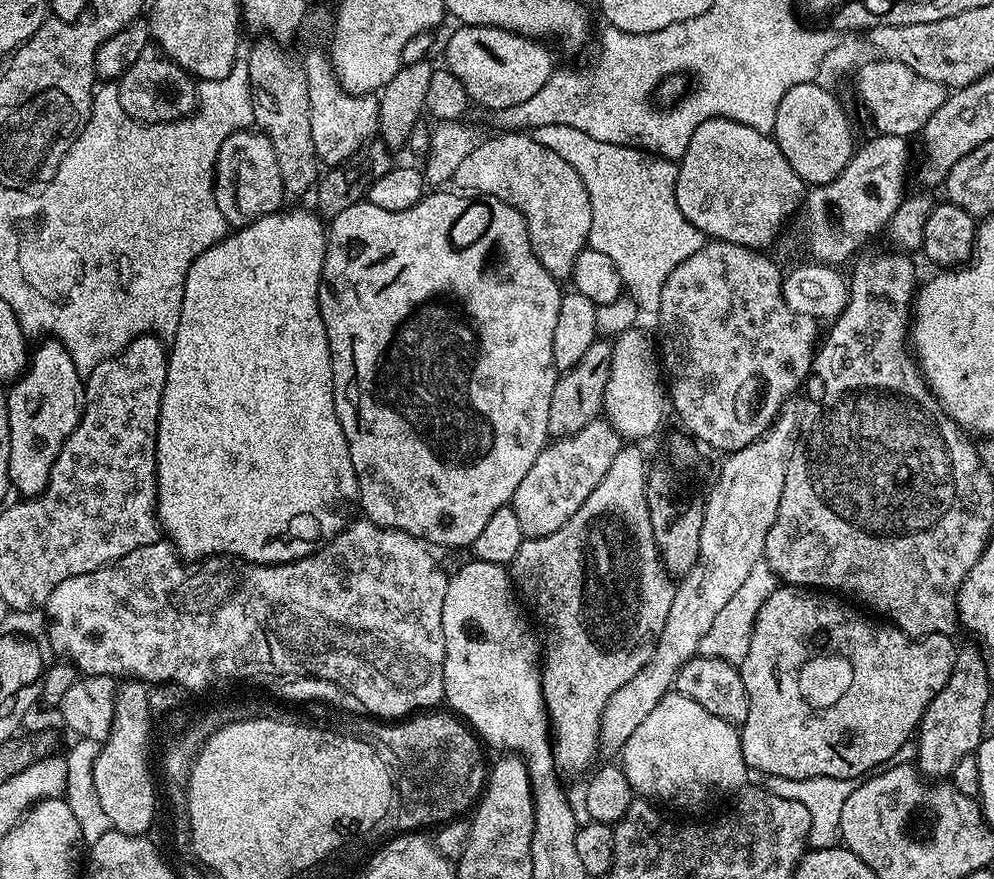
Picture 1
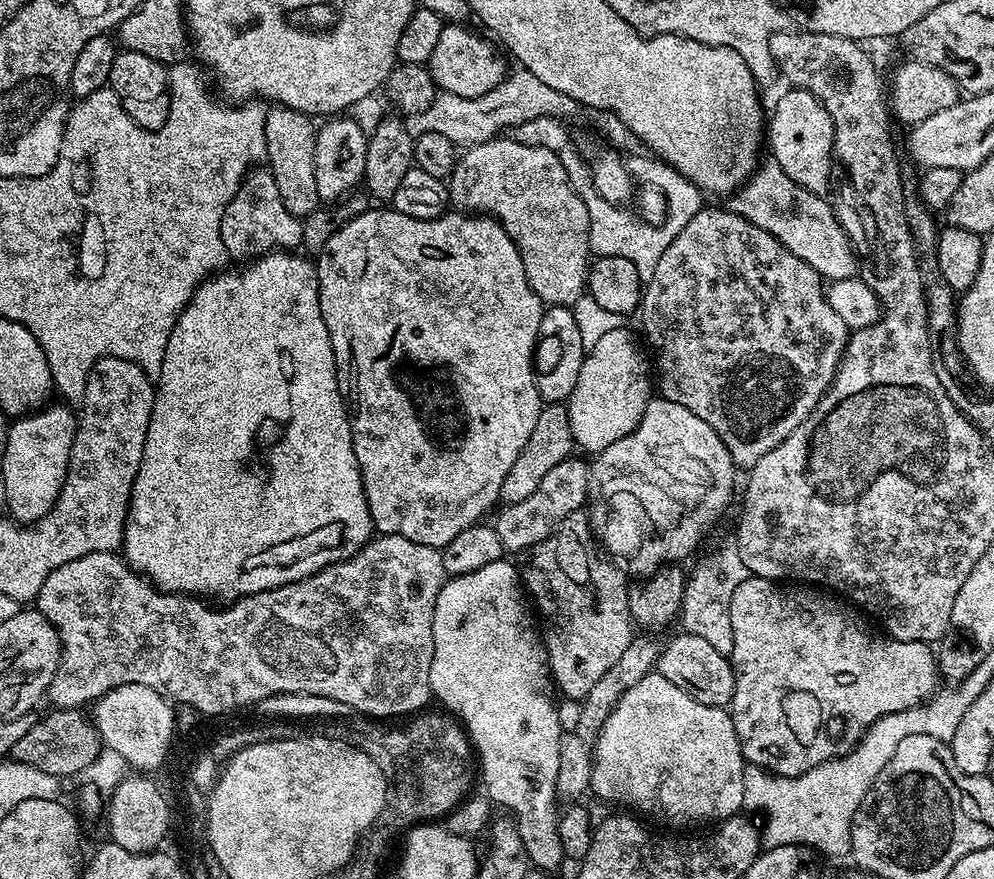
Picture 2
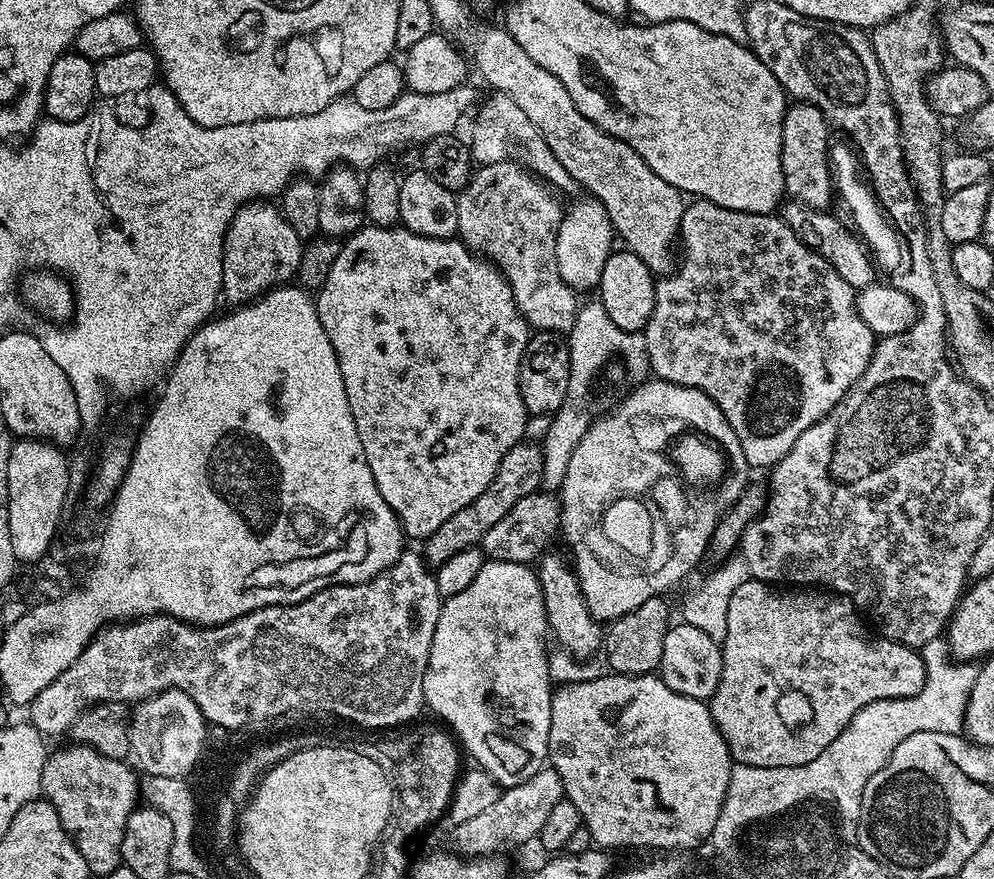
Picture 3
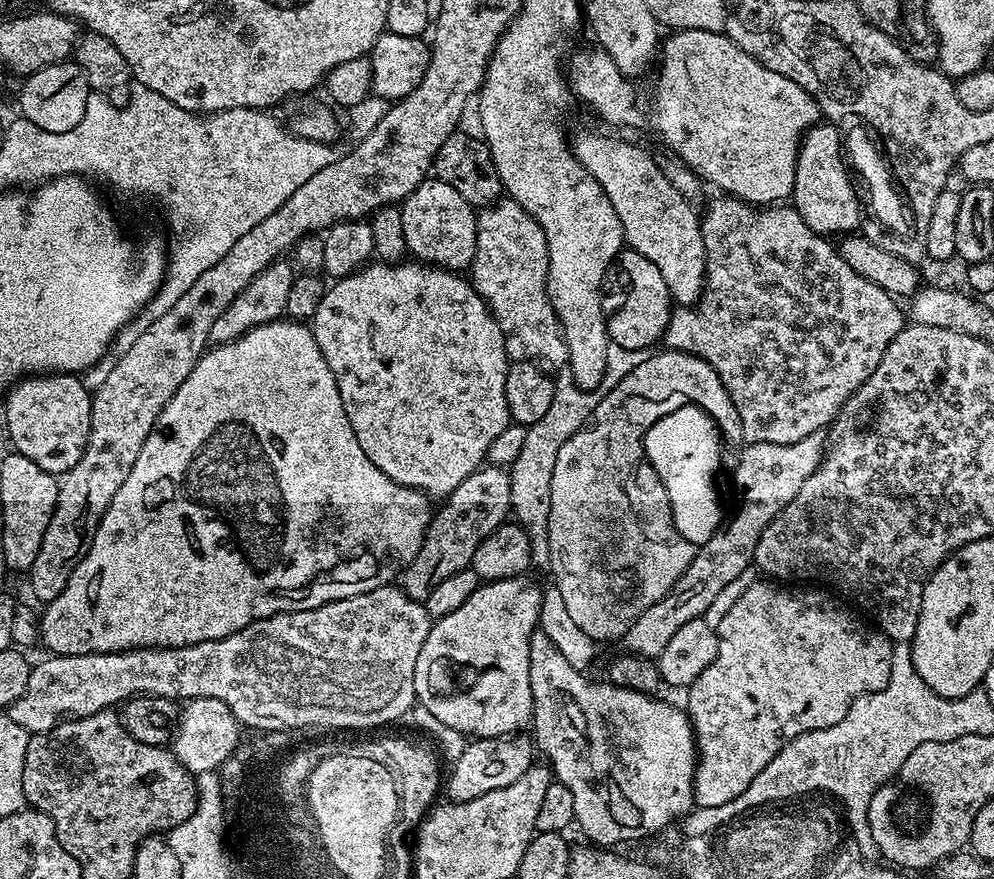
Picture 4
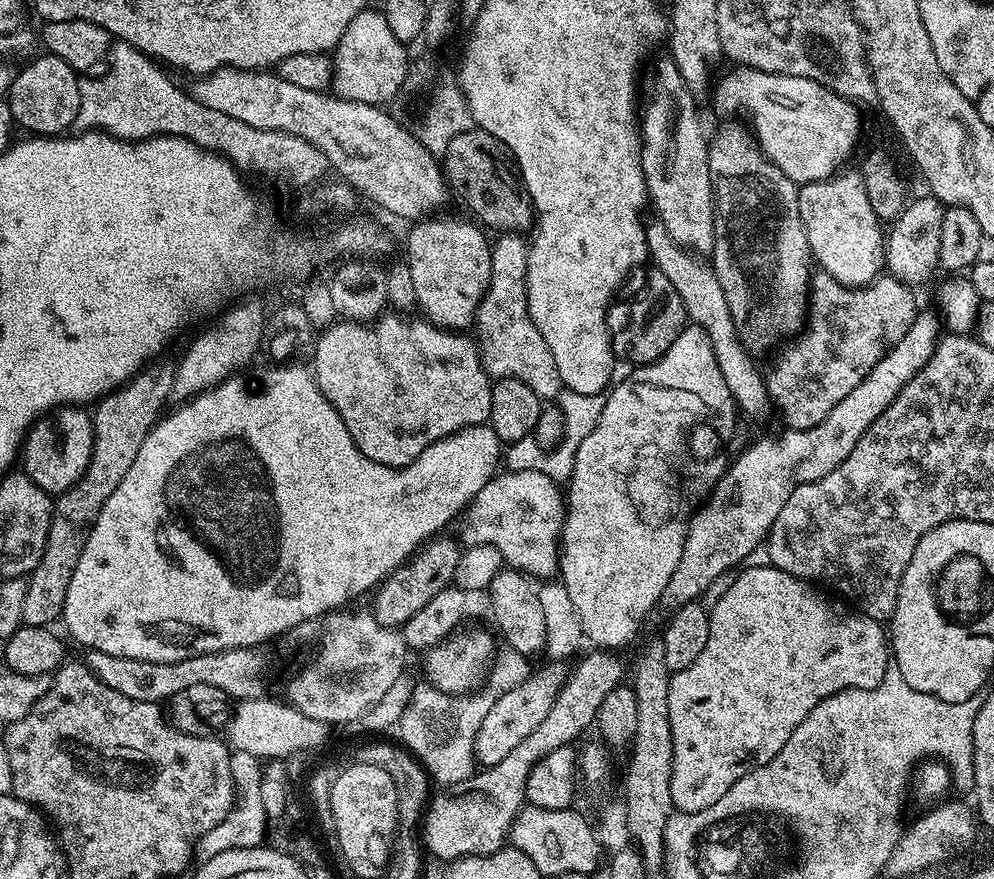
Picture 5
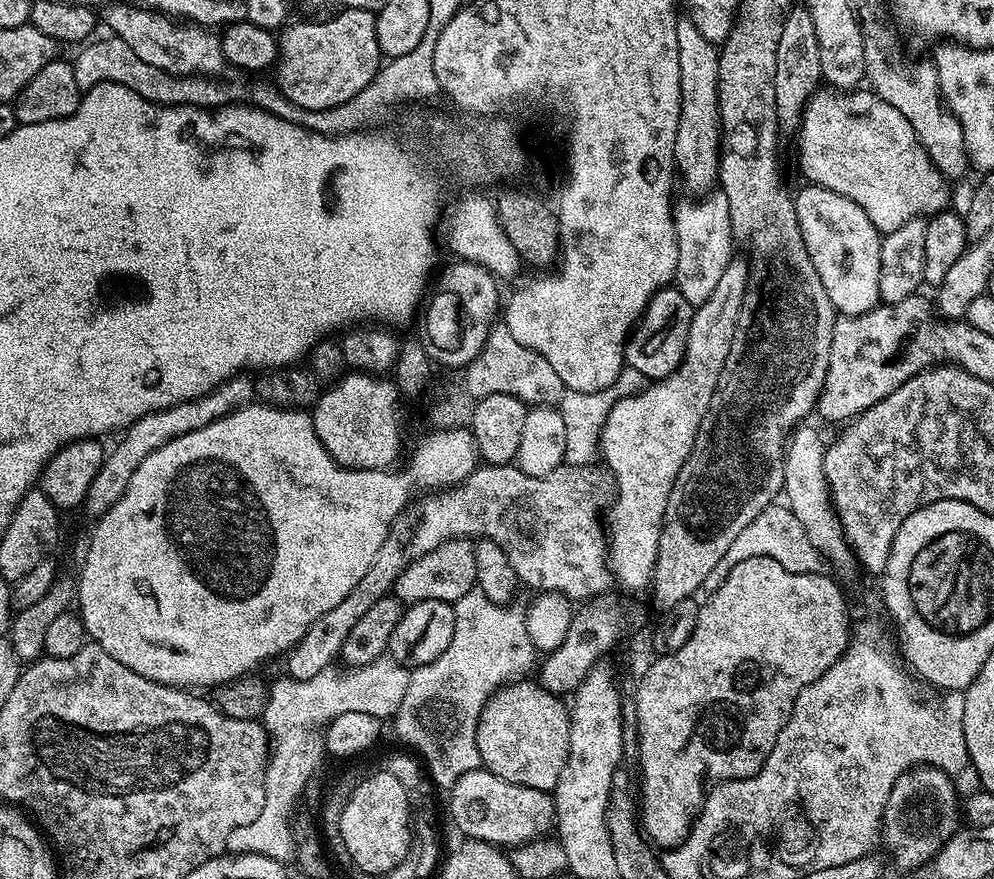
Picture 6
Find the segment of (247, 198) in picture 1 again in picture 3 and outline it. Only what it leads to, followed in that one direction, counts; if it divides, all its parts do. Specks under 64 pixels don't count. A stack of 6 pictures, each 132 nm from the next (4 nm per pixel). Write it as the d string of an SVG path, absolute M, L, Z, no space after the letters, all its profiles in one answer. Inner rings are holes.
M253 202L240 208L230 226L228 234L224 239L224 287L222 289L223 299L229 300L232 306L243 306L251 304L253 300L263 297L264 293L277 287L284 286L295 277L296 267L300 265L300 259L304 253L304 244L300 236L294 234L292 227L286 222L284 213L279 207L272 208L268 202Z

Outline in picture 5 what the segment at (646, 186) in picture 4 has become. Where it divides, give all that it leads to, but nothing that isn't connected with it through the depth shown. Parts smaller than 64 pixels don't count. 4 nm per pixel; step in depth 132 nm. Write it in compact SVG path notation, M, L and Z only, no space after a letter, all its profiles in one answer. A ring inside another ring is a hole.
M652 222L646 228L646 242L648 254L655 271L666 274L674 290L678 290L678 298L682 298L682 306L687 319L695 327L702 329L710 338L714 346L714 358L718 358L718 370L722 370L722 378L726 378L726 386L730 390L733 400L738 399L738 394L746 394L746 376L759 378L761 369L756 367L753 357L750 355L740 336L736 332L734 320L730 318L730 308L726 306L726 300L722 294L722 286L718 286L718 278L712 273L711 263L704 264L697 253L684 248L658 222Z

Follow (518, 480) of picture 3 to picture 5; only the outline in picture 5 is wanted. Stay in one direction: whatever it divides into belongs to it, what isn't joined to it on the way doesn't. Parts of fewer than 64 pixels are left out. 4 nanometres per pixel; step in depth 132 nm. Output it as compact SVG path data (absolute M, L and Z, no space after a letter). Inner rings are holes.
M448 534L433 539L421 547L407 564L391 572L384 579L384 583L375 589L376 601L370 605L370 611L383 628L399 629L407 620L414 618L414 614L418 614L418 610L422 610L422 606L426 606L426 602L434 598L434 594L438 594L455 581L462 551L461 545L457 544L448 537Z

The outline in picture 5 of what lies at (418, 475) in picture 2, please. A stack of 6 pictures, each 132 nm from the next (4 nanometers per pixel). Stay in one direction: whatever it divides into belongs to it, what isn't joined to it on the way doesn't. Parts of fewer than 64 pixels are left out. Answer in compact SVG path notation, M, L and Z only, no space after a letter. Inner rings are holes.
M381 314L371 322L345 319L333 322L315 337L314 351L310 356L312 359L310 371L316 377L318 390L322 390L322 394L330 402L330 406L334 406L334 410L338 410L342 422L346 422L346 430L350 430L350 438L354 438L354 446L358 446L358 450L362 450L362 454L366 454L366 458L391 468L405 468L407 464L419 458L422 450L426 450L428 444L445 440L448 436L453 436L455 432L461 432L464 428L473 428L479 424L489 423L488 415L490 414L490 394L493 381L480 361L480 349L477 341L471 335L469 335L470 337L464 336L468 334L461 334L456 330L437 328L435 324L429 324L423 318L408 319L412 318L404 314Z

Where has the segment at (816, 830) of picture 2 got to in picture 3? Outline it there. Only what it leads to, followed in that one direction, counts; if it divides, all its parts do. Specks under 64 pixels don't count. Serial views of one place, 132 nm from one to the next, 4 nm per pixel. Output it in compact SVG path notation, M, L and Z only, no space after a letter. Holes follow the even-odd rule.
M933 642L924 645L922 649L924 663L926 665L926 675L924 685L912 696L895 696L893 700L875 700L858 714L818 754L816 758L805 764L782 766L781 768L763 768L762 766L750 766L749 764L737 763L732 770L730 786L726 790L726 798L722 802L722 810L718 814L718 822L712 832L724 832L730 834L737 832L740 824L745 824L747 820L752 820L756 816L768 816L768 812L776 812L779 808L788 808L788 804L800 800L800 796L833 796L838 798L840 809L844 811L845 822L856 822L860 818L860 803L862 802L862 790L878 770L886 766L888 759L894 754L894 750L900 742L910 738L910 734L919 732L954 732L959 733L964 728L964 715L967 713L968 699L976 681L977 665L972 662L957 662L950 658L950 653L943 643Z

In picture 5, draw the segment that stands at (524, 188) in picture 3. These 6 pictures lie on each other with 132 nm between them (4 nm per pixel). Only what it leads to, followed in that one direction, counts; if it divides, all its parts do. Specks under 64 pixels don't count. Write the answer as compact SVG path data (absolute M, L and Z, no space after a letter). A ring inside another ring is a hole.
M500 234L495 238L497 240L492 244L490 282L474 321L480 361L493 381L516 378L518 382L526 382L526 386L530 386L530 390L534 390L541 401L555 401L564 383L558 374L558 366L554 366L554 354L550 354L550 346L542 342L542 334L538 334L538 328L528 316L526 274L529 241L520 234Z

